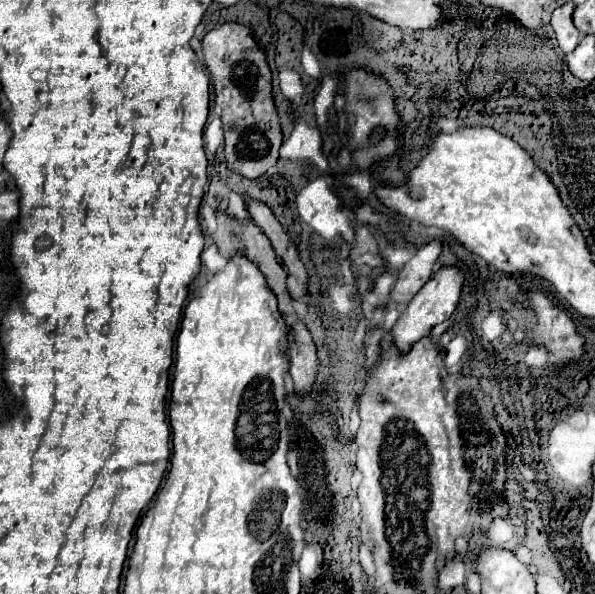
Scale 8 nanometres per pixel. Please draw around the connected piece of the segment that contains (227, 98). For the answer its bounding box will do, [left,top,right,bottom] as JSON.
[203,24,283,178]

